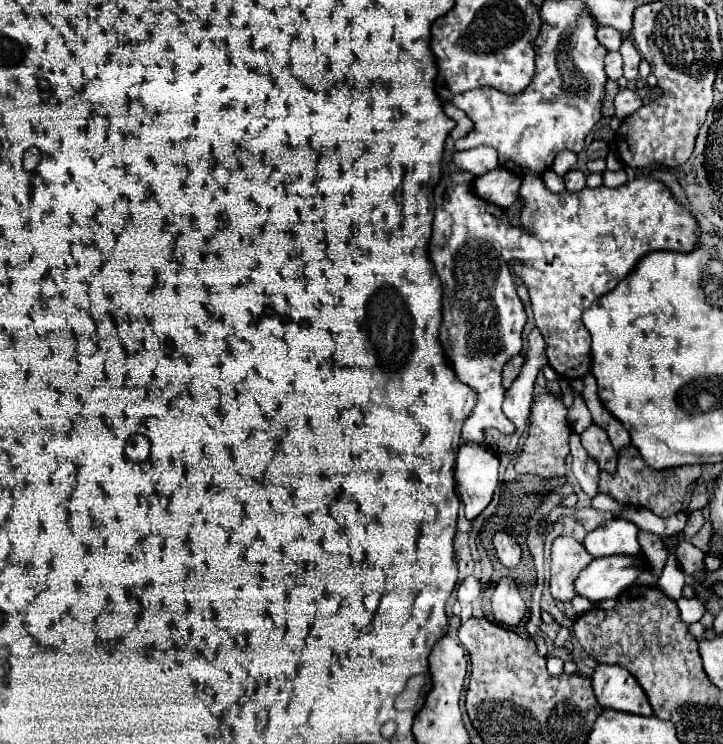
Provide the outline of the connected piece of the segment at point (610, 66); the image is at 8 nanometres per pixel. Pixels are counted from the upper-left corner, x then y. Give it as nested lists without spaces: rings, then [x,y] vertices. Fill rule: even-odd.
[[[607,52],[605,56],[605,72],[611,80],[619,80],[623,76],[623,60],[619,52]]]

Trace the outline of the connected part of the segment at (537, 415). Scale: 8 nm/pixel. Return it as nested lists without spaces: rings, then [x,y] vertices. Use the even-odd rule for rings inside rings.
[[[539,394],[531,404],[529,414],[529,436],[523,444],[523,450],[517,456],[515,470],[517,474],[535,474],[541,478],[565,476],[565,460],[569,454],[569,422],[567,422],[567,408],[563,406],[561,398],[553,394]]]

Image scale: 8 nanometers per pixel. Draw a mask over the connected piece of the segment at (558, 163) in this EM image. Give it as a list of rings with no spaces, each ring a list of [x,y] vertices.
[[[563,150],[559,152],[559,156],[555,156],[551,170],[557,172],[559,176],[565,176],[565,172],[569,172],[575,166],[575,162],[577,162],[577,154],[573,154],[571,150]]]

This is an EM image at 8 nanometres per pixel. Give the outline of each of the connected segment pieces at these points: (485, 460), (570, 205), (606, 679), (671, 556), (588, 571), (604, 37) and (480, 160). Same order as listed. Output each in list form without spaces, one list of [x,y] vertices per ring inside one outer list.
[[[465,444],[457,452],[455,482],[465,518],[473,520],[483,512],[499,484],[499,458],[485,444]]]
[[[527,174],[521,180],[521,198],[525,200],[521,212],[521,226],[543,244],[545,258],[527,262],[525,266],[515,266],[515,274],[529,288],[535,324],[539,326],[547,344],[549,366],[561,378],[577,380],[587,376],[591,368],[591,336],[581,320],[583,310],[589,308],[599,296],[611,292],[637,266],[643,256],[657,250],[693,252],[699,246],[699,222],[687,208],[677,204],[671,190],[663,182],[644,176],[629,180],[619,188],[601,186],[583,188],[581,192],[565,190],[561,194],[553,194],[545,188],[541,176]]]
[[[597,664],[593,674],[593,690],[597,702],[603,708],[615,708],[639,716],[653,716],[643,688],[625,668]]]
[[[665,536],[663,538],[665,548],[667,548],[667,560],[665,560],[665,568],[659,576],[659,584],[657,588],[671,600],[679,600],[681,598],[681,590],[685,586],[685,572],[681,570],[681,566],[677,564],[675,558],[675,548],[677,548],[677,536]]]
[[[611,556],[611,558],[593,558],[575,580],[575,594],[587,598],[593,606],[603,600],[619,596],[627,584],[633,584],[643,562],[629,556]]]
[[[601,26],[597,30],[597,36],[599,36],[599,42],[607,48],[607,50],[619,50],[621,48],[621,34],[615,30],[615,28],[609,28],[609,26]]]
[[[477,146],[477,148],[465,150],[465,152],[455,152],[453,162],[457,168],[473,172],[475,176],[487,174],[491,168],[499,166],[497,152],[495,152],[495,148],[489,148],[489,146]]]

